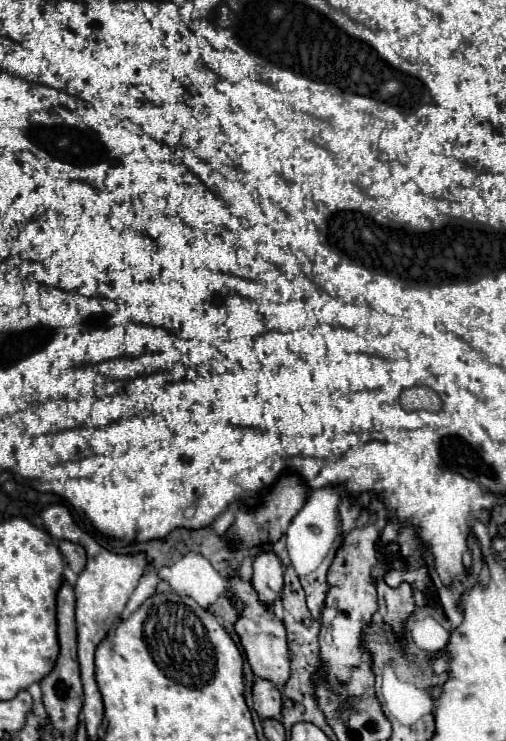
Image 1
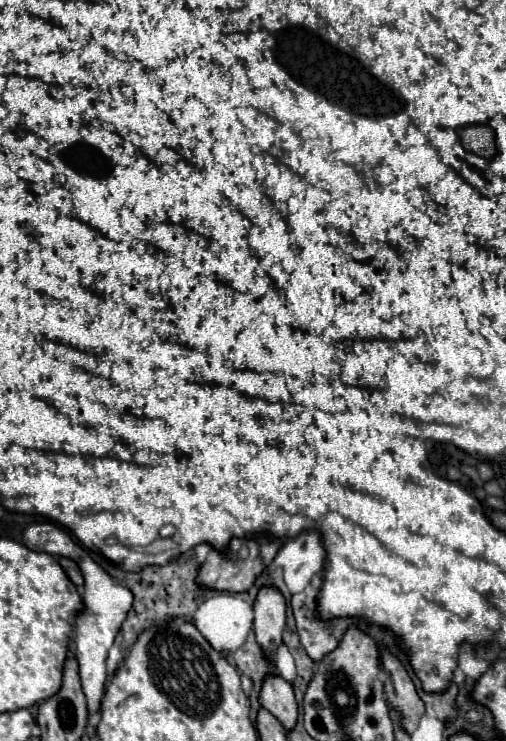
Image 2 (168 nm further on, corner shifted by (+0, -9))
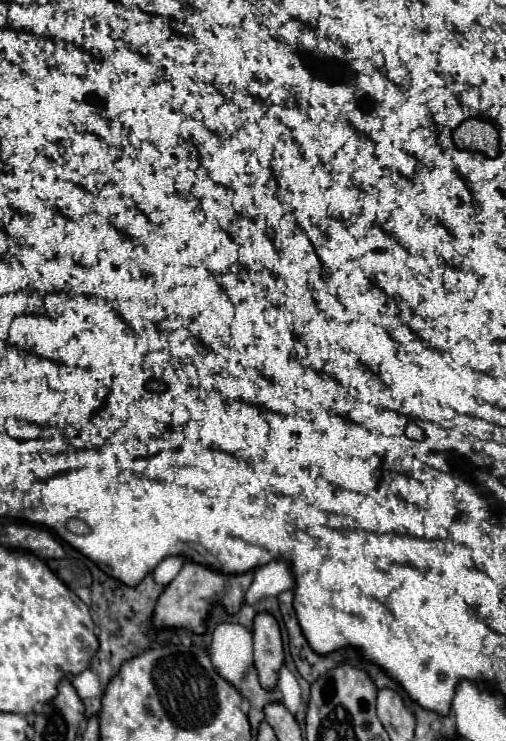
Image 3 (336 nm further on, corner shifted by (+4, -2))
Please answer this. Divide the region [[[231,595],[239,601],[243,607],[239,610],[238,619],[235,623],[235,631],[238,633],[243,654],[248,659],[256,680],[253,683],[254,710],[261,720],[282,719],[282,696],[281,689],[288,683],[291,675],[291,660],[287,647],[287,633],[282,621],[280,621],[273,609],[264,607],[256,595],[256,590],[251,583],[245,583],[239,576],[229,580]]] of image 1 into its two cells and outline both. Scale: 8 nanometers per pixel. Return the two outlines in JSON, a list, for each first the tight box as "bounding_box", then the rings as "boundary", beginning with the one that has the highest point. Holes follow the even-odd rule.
[{"bounding_box":[229,576,291,689],"boundary":[[[239,576],[229,580],[231,595],[239,601],[243,607],[239,610],[235,623],[235,631],[238,633],[243,654],[248,659],[252,672],[256,679],[268,680],[276,688],[282,689],[288,683],[291,675],[291,660],[287,647],[287,633],[282,621],[280,621],[273,609],[264,607],[256,595],[256,590],[251,583],[245,583]]]},{"bounding_box":[251,679,282,720],"boundary":[[[256,679],[251,689],[253,694],[254,710],[261,720],[282,719],[282,696],[281,689],[276,688],[268,680]]]}]

